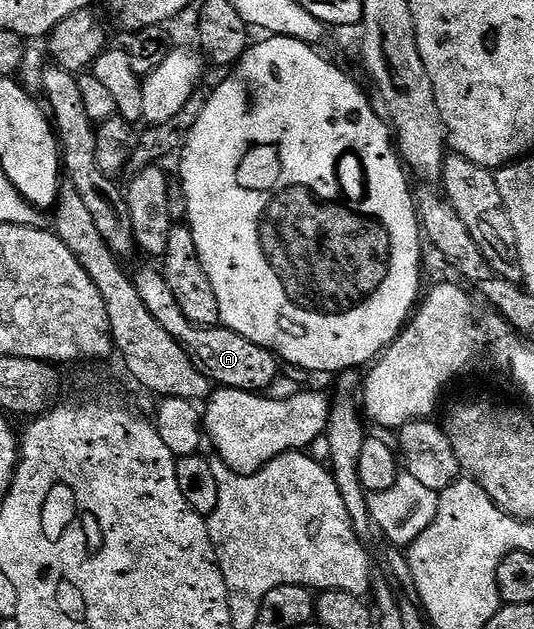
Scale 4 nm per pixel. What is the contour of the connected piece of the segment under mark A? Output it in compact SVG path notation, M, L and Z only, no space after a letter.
M159 268L140 269L134 273L134 280L138 295L142 295L142 303L146 303L146 311L150 311L150 315L162 323L169 335L174 335L182 351L190 355L194 367L198 367L198 371L202 371L213 386L263 394L281 376L280 358L266 347L258 347L258 343L250 343L250 339L223 327L201 327L190 323L190 319L182 315L182 307L178 307L178 299L174 299L174 291L170 291L170 283L166 283Z

